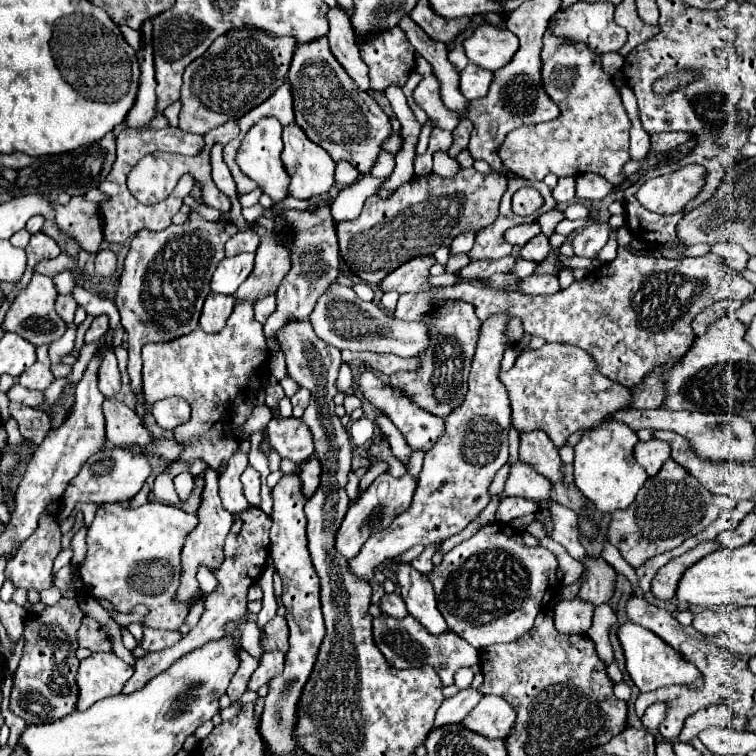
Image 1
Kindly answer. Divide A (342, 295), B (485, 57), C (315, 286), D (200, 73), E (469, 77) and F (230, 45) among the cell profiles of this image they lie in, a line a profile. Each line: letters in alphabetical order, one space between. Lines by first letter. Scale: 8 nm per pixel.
A
B
C
D F
E

